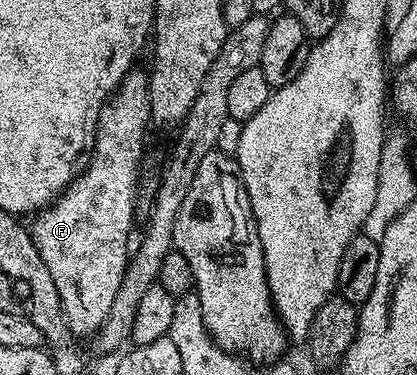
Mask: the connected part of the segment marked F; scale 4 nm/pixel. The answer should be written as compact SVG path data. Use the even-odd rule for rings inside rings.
M134 68L121 82L117 93L101 109L101 116L97 119L97 138L83 169L57 197L56 202L32 219L31 233L39 248L39 256L43 256L55 280L55 288L59 288L59 300L63 300L63 312L67 312L73 335L93 336L100 331L101 325L107 320L107 312L111 312L115 292L119 292L119 284L123 284L131 253L129 233L133 230L133 201L137 198L137 165L141 162L141 145L145 142L145 129L148 126L151 126L149 75L144 69Z

